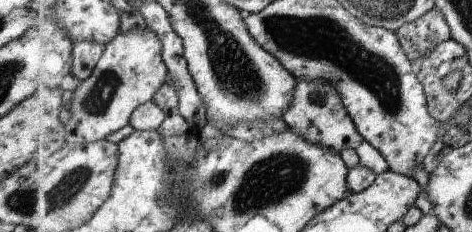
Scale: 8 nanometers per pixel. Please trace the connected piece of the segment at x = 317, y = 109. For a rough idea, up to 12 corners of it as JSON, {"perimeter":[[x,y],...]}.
{"perimeter":[[299,80],[282,116],[309,142],[354,148],[378,175],[385,155],[358,131],[330,82]]}

